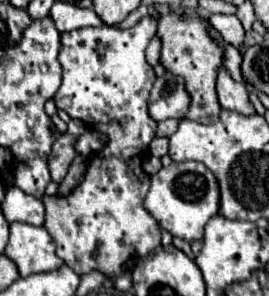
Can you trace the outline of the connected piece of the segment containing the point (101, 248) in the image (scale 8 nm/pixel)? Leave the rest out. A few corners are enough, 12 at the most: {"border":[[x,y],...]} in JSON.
{"border":[[155,19],[61,35],[53,101],[105,133],[45,229],[77,275],[161,245],[141,167]]}

